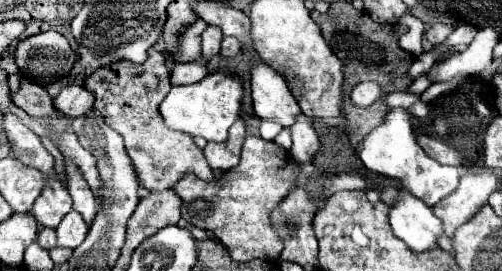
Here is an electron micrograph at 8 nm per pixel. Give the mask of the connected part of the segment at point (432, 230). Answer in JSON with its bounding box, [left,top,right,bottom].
[389,190,443,252]

